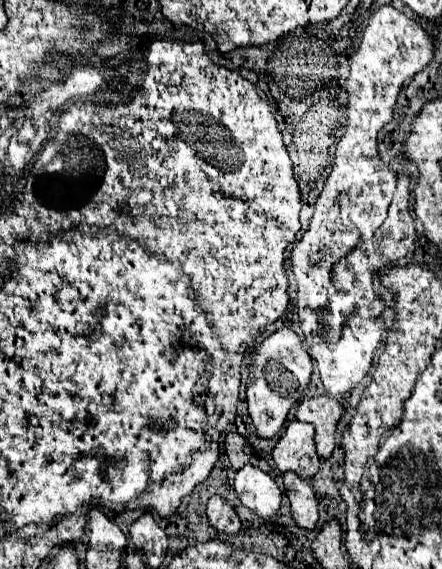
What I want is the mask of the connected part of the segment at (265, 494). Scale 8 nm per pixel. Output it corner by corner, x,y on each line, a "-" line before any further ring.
245,465
235,475
235,491
241,503
257,517
269,519
279,511
281,491
277,483
259,467

